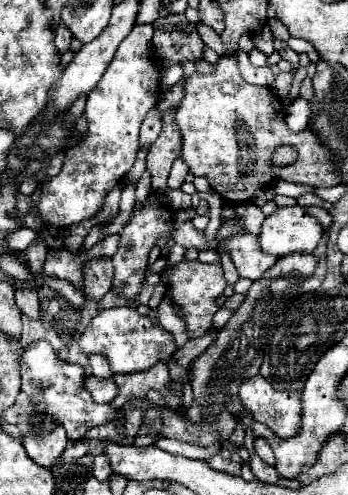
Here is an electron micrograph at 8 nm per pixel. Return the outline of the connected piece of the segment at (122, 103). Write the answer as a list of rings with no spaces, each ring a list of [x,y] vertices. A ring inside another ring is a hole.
[[[137,24],[131,34],[119,44],[119,50],[105,70],[105,76],[87,96],[87,134],[83,142],[67,150],[61,172],[43,184],[39,215],[45,224],[67,228],[71,224],[97,216],[105,196],[133,166],[139,152],[141,122],[159,100],[161,72],[153,60],[153,54],[149,52],[153,32],[153,24]]]

